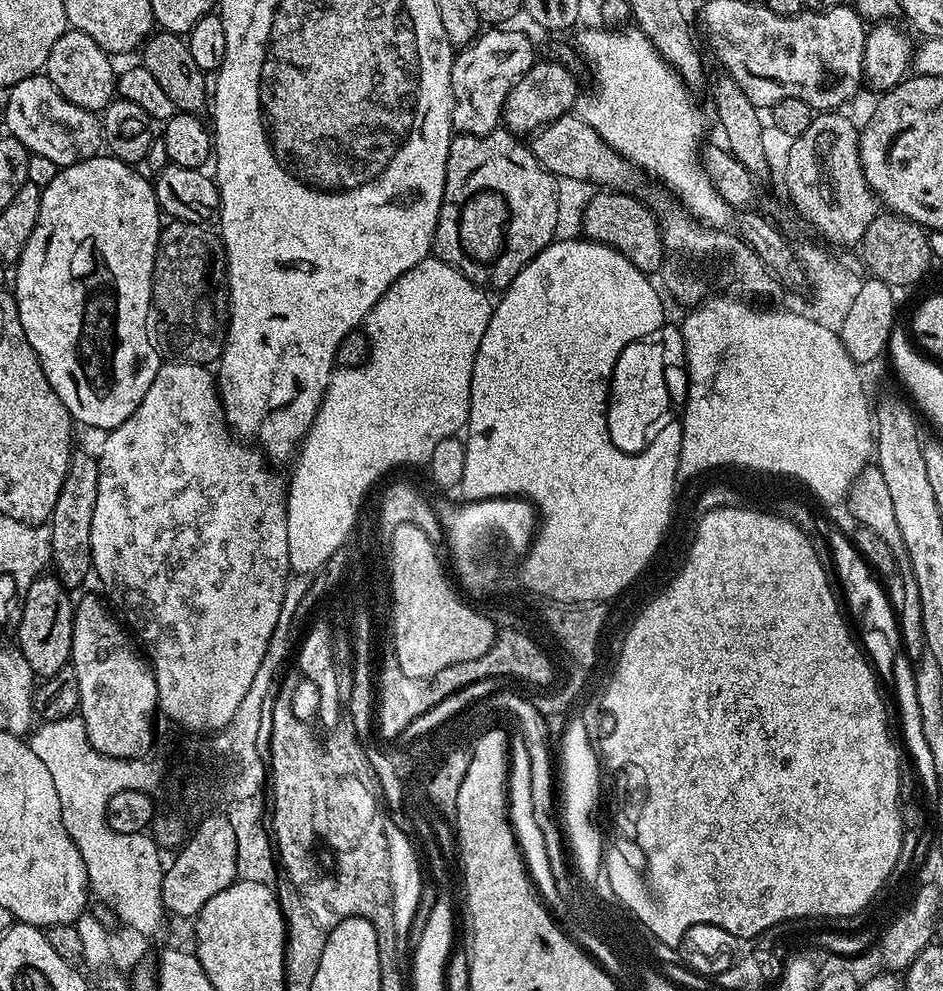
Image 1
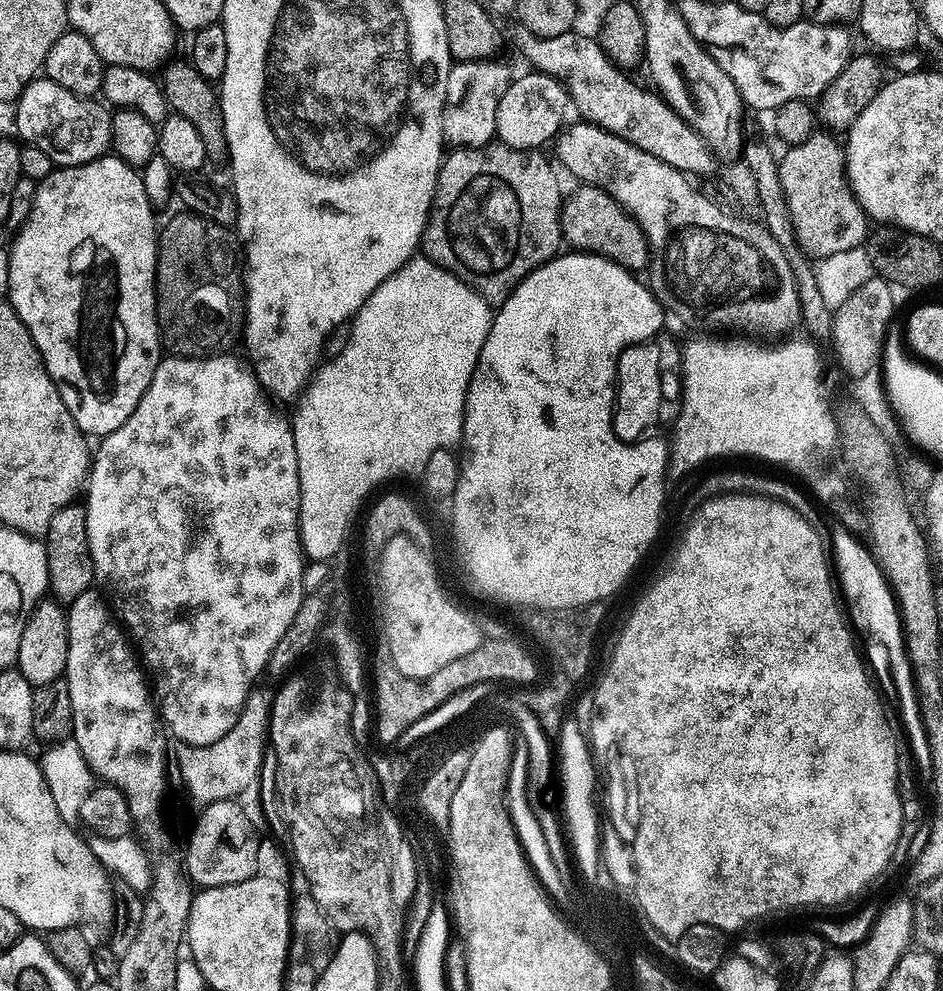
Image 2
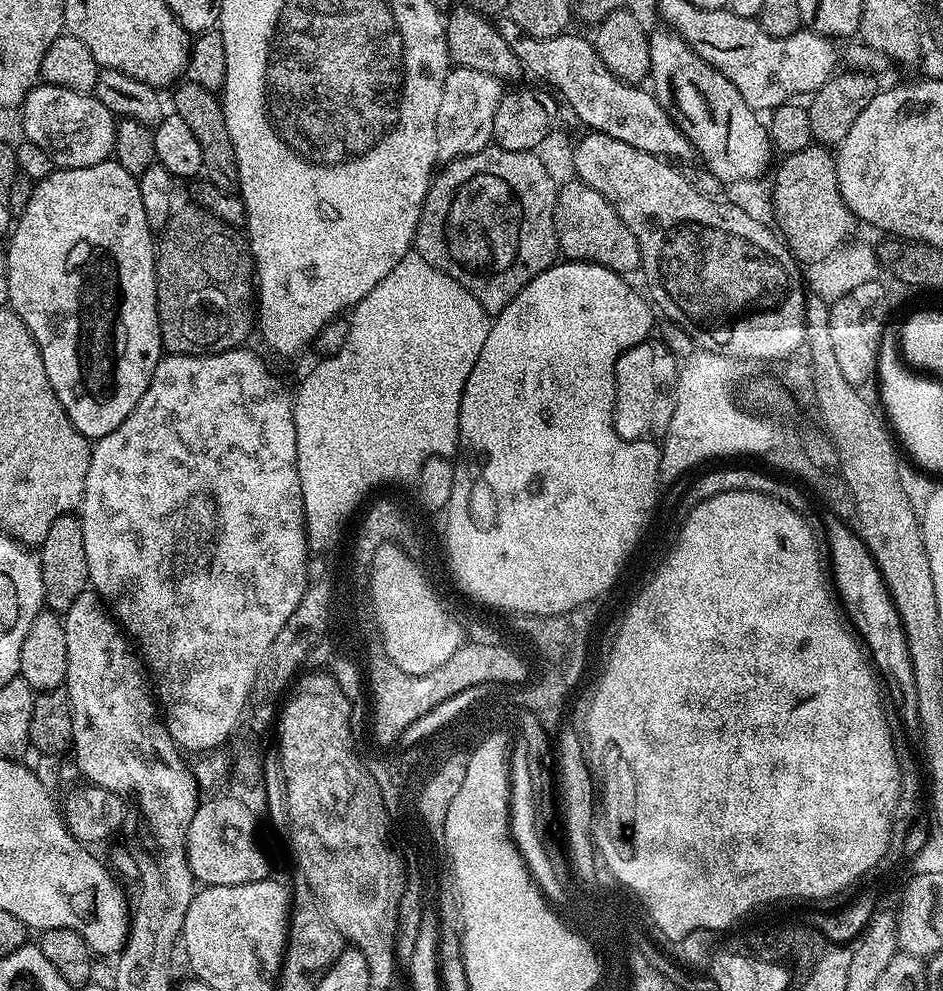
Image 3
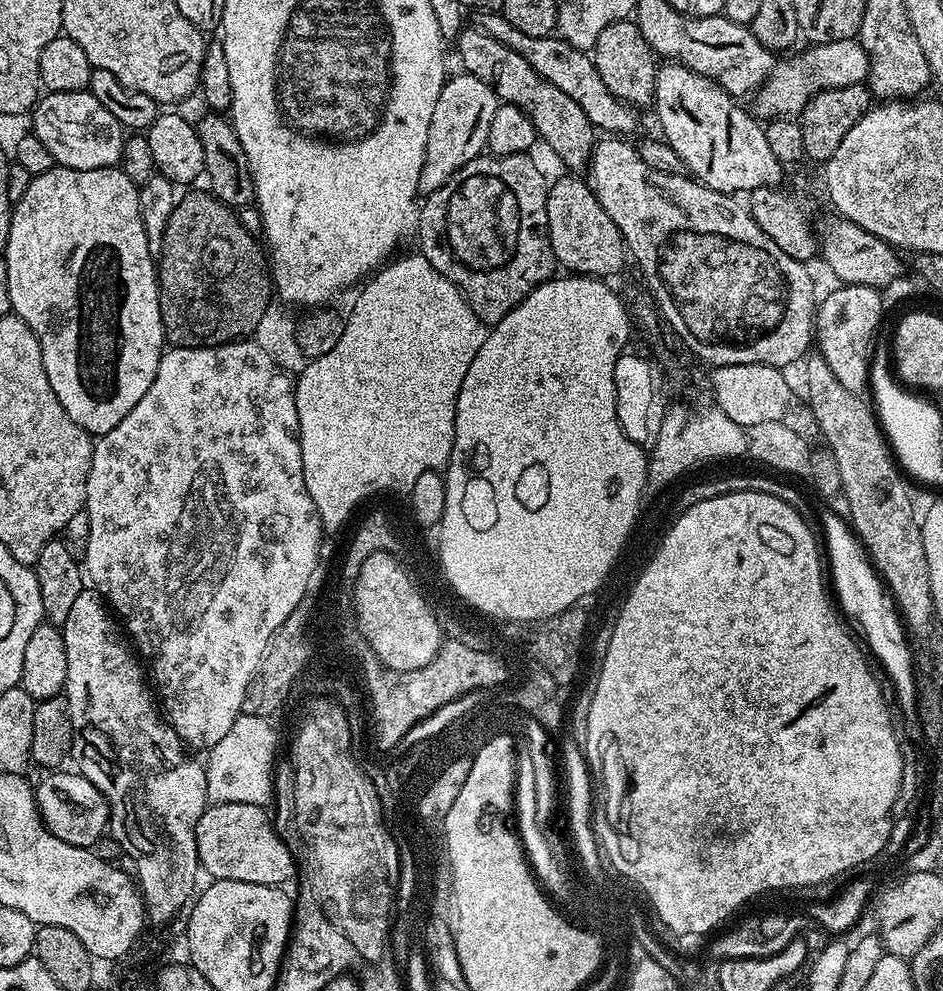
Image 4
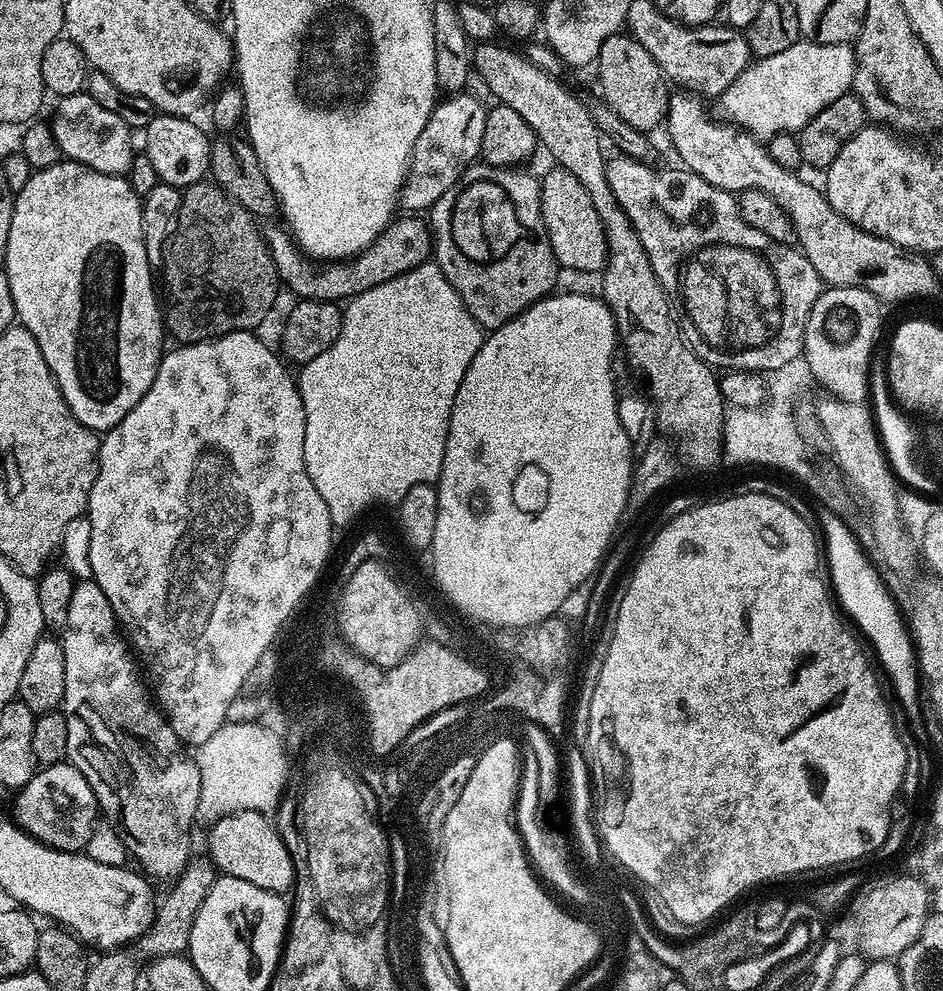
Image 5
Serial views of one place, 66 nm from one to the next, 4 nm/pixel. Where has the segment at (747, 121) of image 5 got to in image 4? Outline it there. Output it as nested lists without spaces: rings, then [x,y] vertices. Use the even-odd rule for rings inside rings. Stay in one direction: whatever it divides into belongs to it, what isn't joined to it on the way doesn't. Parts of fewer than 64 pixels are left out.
[[[859,39],[830,42],[829,44],[814,44],[805,47],[801,56],[789,55],[775,65],[768,79],[760,85],[755,93],[756,108],[754,112],[760,118],[775,118],[777,116],[795,117],[803,112],[808,101],[827,88],[841,88],[864,84],[868,79],[870,58],[860,44]]]

